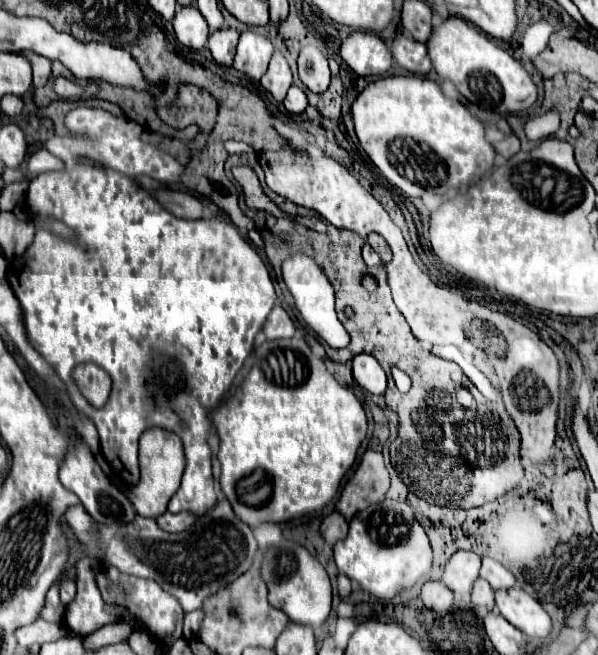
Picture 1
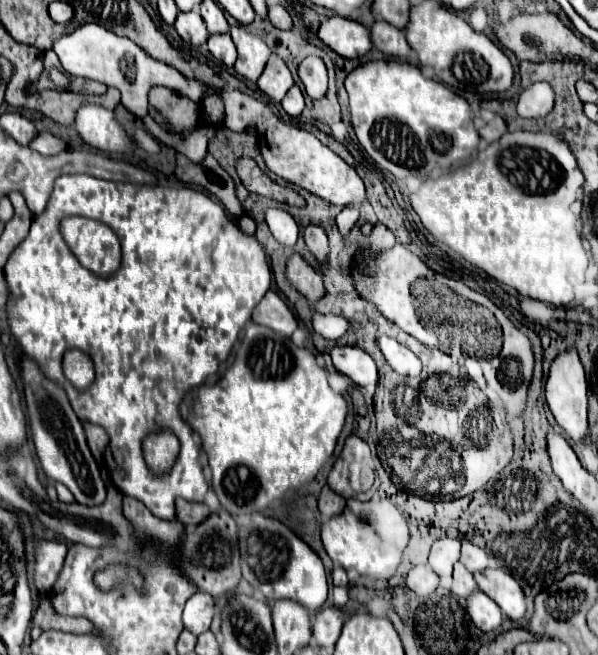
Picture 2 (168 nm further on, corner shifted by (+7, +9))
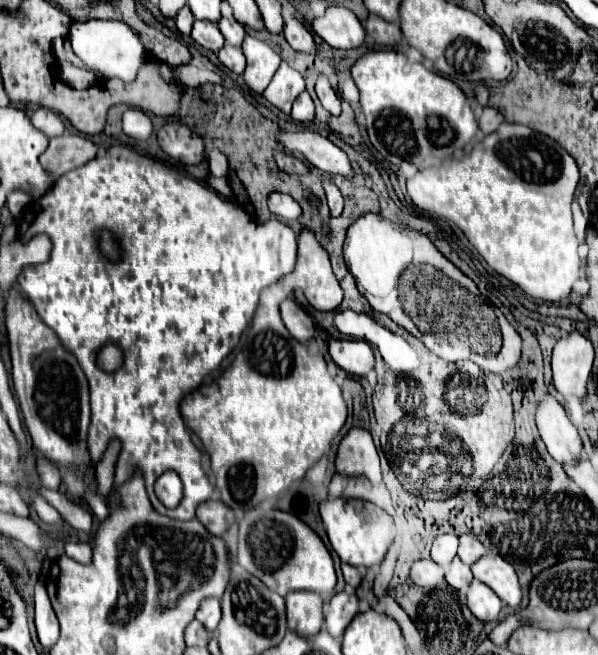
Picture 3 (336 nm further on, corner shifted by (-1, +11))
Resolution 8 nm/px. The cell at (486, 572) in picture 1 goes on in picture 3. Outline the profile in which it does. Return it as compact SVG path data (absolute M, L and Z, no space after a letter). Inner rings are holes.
M460 536L460 546L458 546L458 556L462 562L472 564L476 562L480 556L486 554L486 548L482 546L482 542L476 536Z

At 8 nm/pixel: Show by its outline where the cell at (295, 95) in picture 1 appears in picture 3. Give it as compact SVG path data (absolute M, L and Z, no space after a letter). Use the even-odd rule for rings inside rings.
M302 92L296 98L290 116L294 120L298 120L298 122L310 122L310 120L314 120L314 102L312 102L312 98L310 98L308 92Z

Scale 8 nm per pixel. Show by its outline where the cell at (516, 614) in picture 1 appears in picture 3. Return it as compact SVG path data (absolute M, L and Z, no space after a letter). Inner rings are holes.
M482 556L470 568L474 578L490 586L498 594L498 598L504 600L508 606L516 608L522 602L522 592L514 566L508 564L508 560L504 560L502 556Z

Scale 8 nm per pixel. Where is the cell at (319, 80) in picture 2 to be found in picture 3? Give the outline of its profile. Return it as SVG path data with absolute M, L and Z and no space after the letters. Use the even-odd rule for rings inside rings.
M322 76L322 78L318 80L318 84L316 84L316 94L318 94L324 110L330 112L330 116L340 116L340 112L342 112L342 110L340 110L340 98L338 98L338 94L330 88L330 84L328 84L328 80L326 80L324 76Z

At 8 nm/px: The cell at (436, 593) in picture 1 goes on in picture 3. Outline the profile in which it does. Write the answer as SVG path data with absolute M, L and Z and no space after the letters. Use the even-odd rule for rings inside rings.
M418 560L414 562L412 570L410 570L410 578L424 588L442 588L444 582L444 570L434 562L434 560Z

